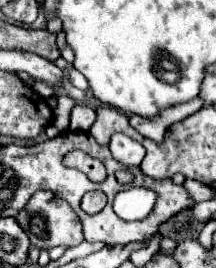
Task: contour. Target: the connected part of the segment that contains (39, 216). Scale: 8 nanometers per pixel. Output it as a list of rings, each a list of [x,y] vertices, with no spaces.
[[[38,190],[36,194],[32,194],[28,204],[16,214],[16,222],[28,234],[32,246],[38,246],[38,248],[54,248],[54,246],[60,246],[60,244],[76,246],[84,240],[78,214],[72,210],[72,206],[68,202],[64,202],[60,196],[56,196],[52,192]]]

